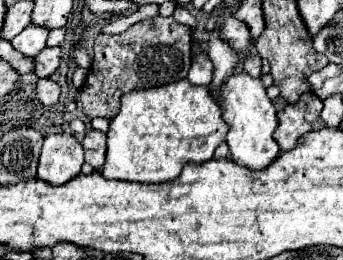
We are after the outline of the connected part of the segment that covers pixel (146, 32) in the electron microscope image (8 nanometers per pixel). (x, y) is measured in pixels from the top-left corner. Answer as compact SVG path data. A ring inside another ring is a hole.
M164 16L140 20L122 34L100 34L94 42L94 60L92 60L88 78L86 78L86 86L82 88L82 110L84 110L84 114L88 118L104 116L104 118L112 120L120 110L122 94L136 90L136 88L152 88L152 86L162 86L162 84L170 84L170 82L186 78L190 64L192 64L190 46L192 46L190 26L178 24L174 18L164 18Z

